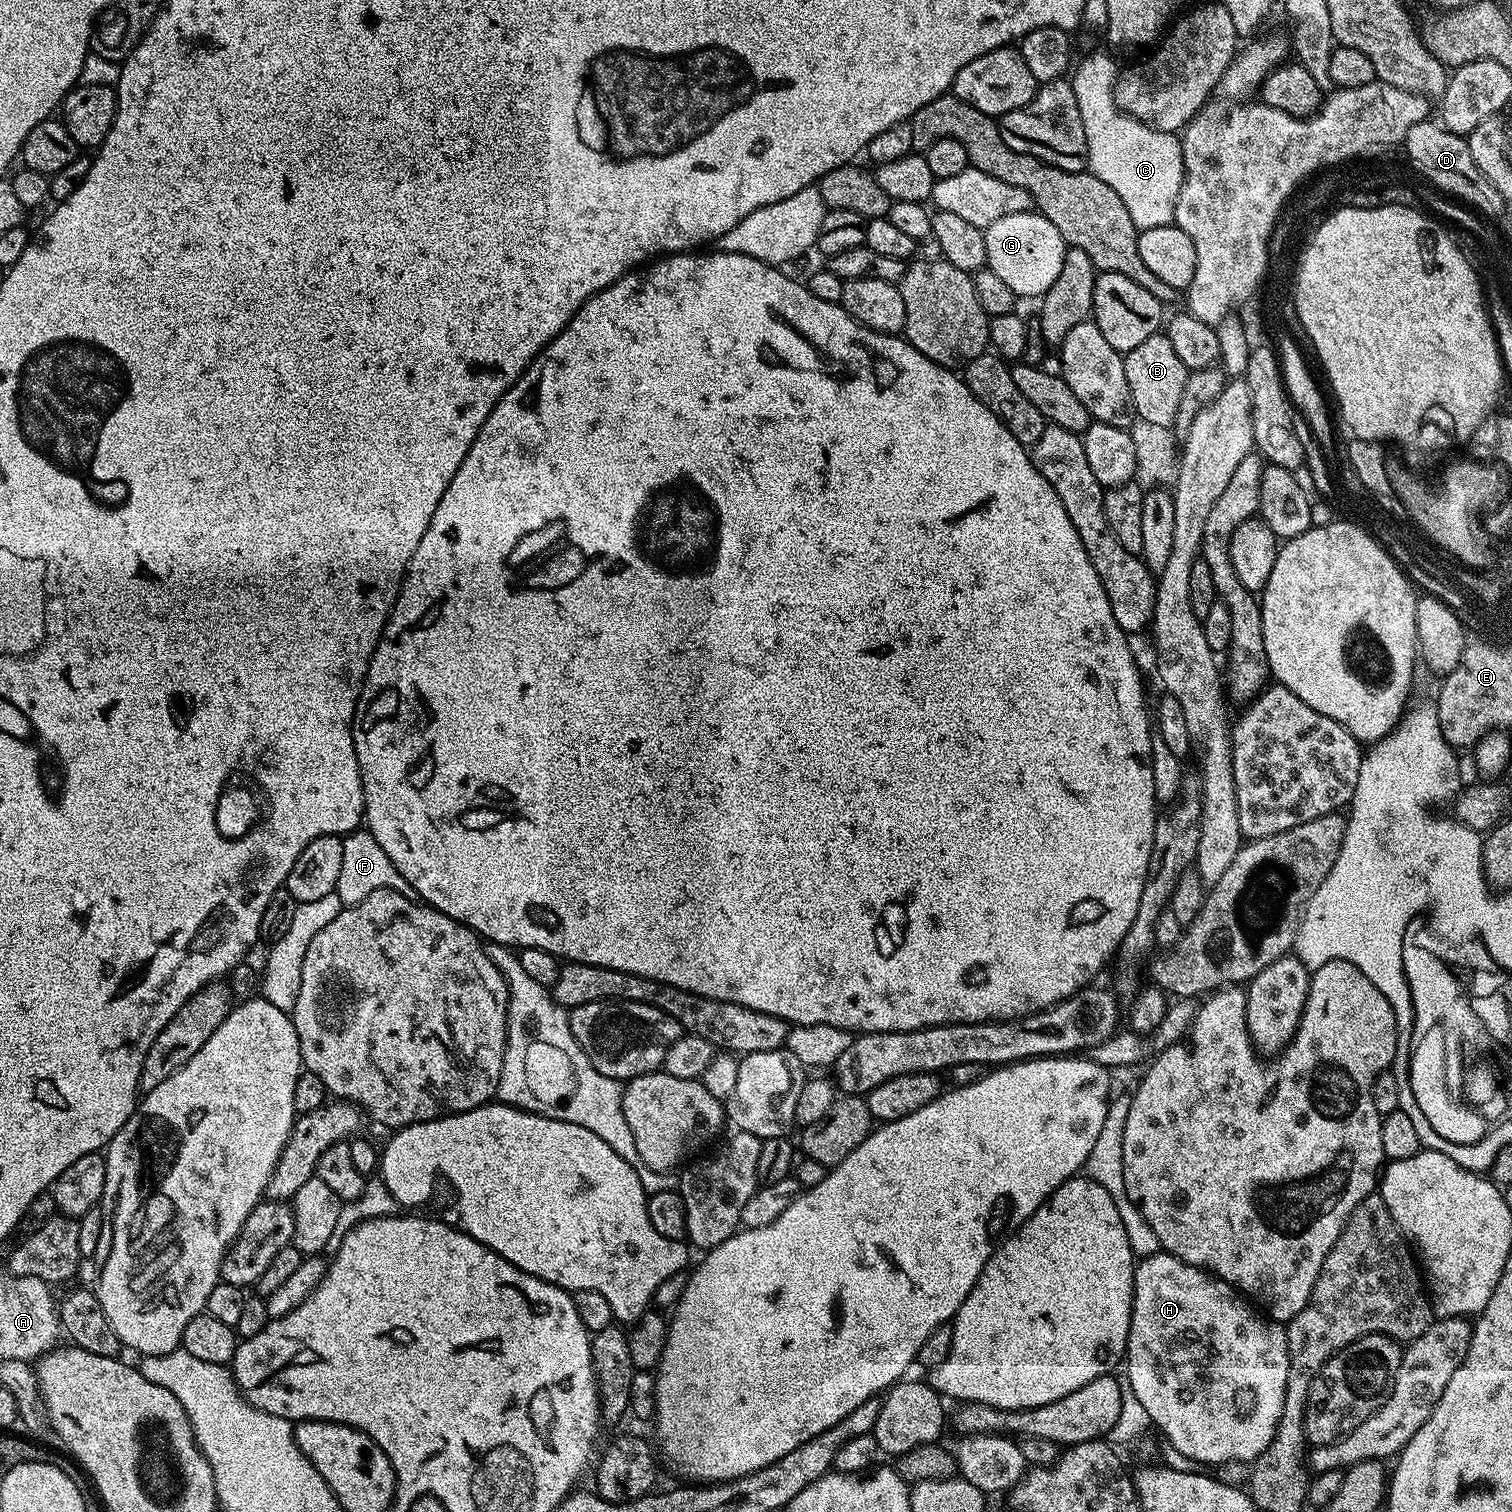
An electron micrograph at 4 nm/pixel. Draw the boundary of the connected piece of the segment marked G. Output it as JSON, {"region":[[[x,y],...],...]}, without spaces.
{"region":[[[1035,210],[1022,214],[1006,214],[1006,218],[998,218],[998,222],[984,229],[984,237],[987,268],[994,270],[994,274],[998,274],[998,278],[1002,278],[1002,282],[1006,282],[1006,286],[1010,286],[1010,290],[1014,290],[1018,298],[1040,298],[1050,290],[1050,286],[1054,286],[1054,278],[1058,278],[1058,273],[1062,271],[1062,258],[1066,251],[1062,234],[1058,234],[1058,226],[1054,226],[1054,222],[1050,222]]]}

